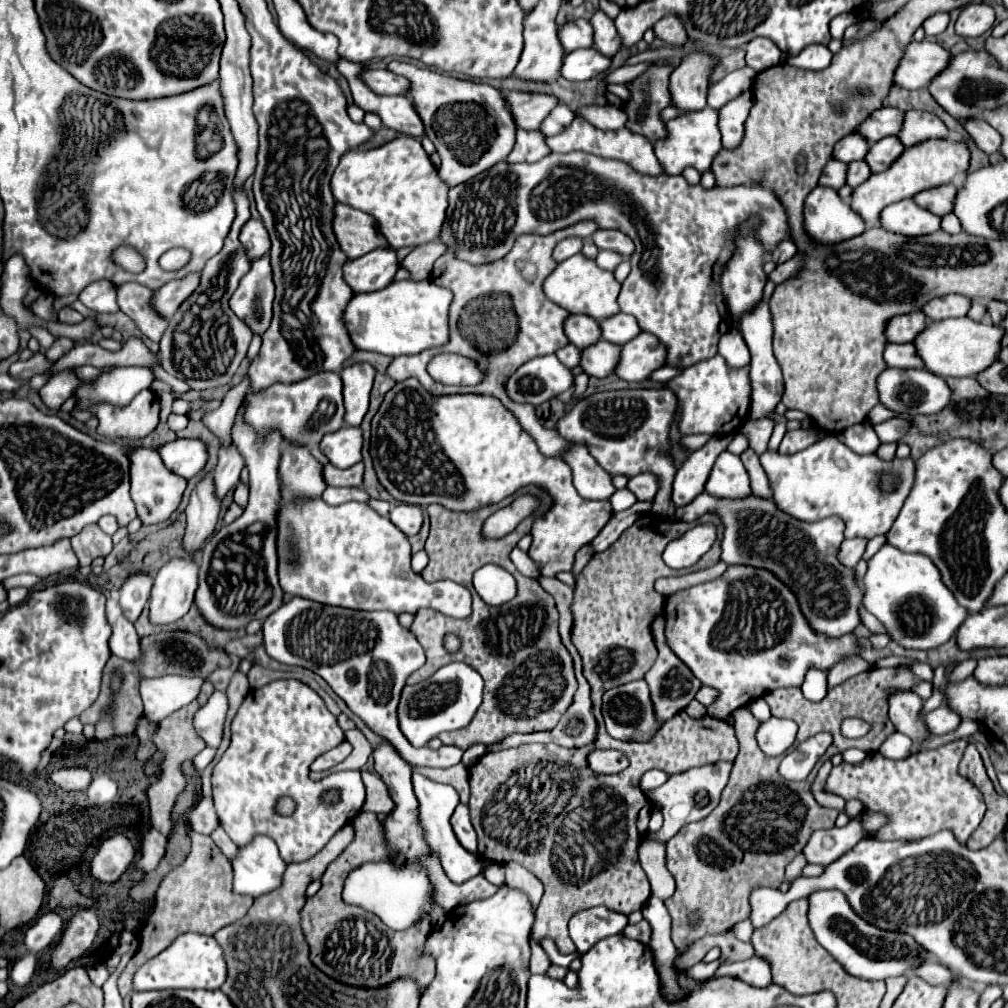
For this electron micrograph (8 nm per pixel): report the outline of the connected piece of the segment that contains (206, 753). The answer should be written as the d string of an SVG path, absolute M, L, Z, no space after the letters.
M205 748L205 750L201 750L201 752L193 758L195 770L197 770L197 772L203 772L205 766L213 760L213 756L215 756L215 748Z

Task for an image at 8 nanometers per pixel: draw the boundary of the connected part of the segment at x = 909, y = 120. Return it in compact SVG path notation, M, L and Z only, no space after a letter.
M907 110L903 114L903 124L897 132L897 138L903 146L913 146L915 142L923 142L927 138L949 138L949 132L935 114L923 110Z

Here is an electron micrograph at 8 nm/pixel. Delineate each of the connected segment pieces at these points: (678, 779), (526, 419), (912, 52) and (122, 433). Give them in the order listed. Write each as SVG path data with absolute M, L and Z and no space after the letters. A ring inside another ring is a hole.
M719 760L719 762L709 764L709 766L691 768L687 772L673 774L665 782L665 786L659 786L657 790L649 790L647 798L653 800L653 802L659 802L661 810L663 810L663 816L665 816L665 822L659 830L659 836L663 836L665 842L667 842L673 834L679 832L681 826L705 818L719 804L719 798L721 798L721 792L725 788L725 784L727 784L729 772L731 772L731 762Z
M583 220L583 222L577 222L575 226L567 226L563 230L551 232L547 236L523 234L517 238L513 250L505 258L501 258L499 262L487 264L487 266L471 266L467 262L459 262L447 250L443 256L437 258L431 276L437 286L449 288L453 292L453 302L449 308L449 342L439 348L423 350L421 354L393 358L393 362L387 368L387 376L393 378L395 382L403 382L409 376L413 376L423 384L425 390L429 390L435 396L447 396L447 394L489 394L489 396L495 396L507 408L513 410L513 414L517 416L521 426L531 432L539 450L545 456L563 458L563 454L573 446L573 442L559 438L559 434L547 434L547 430L537 422L535 406L515 406L515 402L507 402L507 394L503 394L503 382L507 382L507 378L527 360L553 354L557 348L563 348L569 344L567 336L563 332L563 318L567 318L567 310L553 304L543 294L541 284L551 274L551 270L557 266L557 262L551 256L555 244L567 236L589 238L597 228L599 226L595 220ZM437 352L457 352L461 356L471 358L485 372L483 380L475 386L437 384L427 374L427 362Z
M911 42L899 64L899 70L895 72L895 84L907 90L925 88L949 66L951 58L951 52L937 42Z
M141 390L127 406L97 402L93 414L99 420L97 434L105 438L141 440L159 424L159 410L159 400L151 390Z

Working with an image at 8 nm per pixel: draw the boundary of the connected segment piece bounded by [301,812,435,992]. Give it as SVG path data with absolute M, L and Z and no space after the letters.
M359 812L351 820L351 826L355 830L351 844L327 866L321 878L321 890L315 896L307 898L305 906L301 908L301 928L311 950L309 958L323 974L347 986L363 986L375 990L385 988L399 978L413 978L419 984L419 992L423 992L427 984L433 980L435 962L427 956L413 956L431 932L431 924L419 922L411 930L395 932L387 930L387 926L383 926L379 918L375 918L375 914L367 914L357 906L347 906L345 902L341 902L343 880L355 866L359 866L365 860L387 858L387 850L383 844L383 826L377 820L377 815Z

